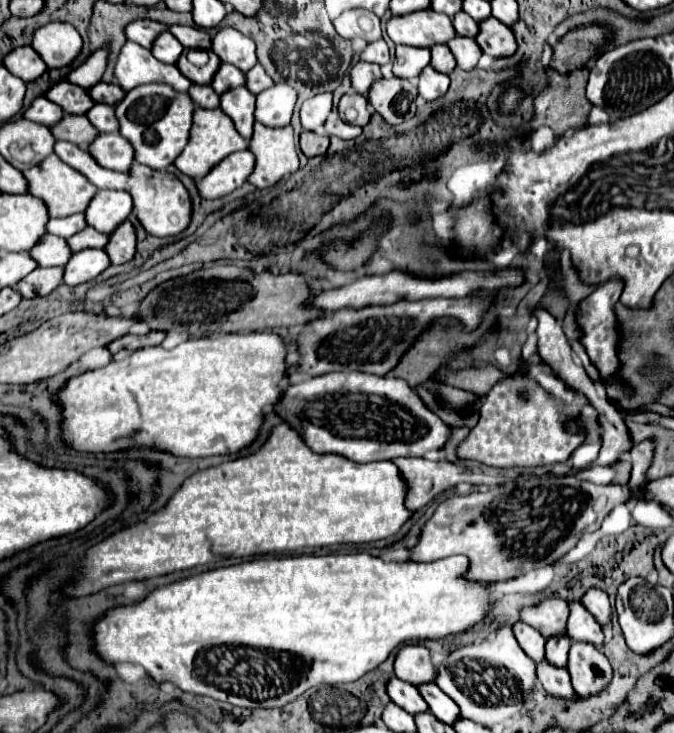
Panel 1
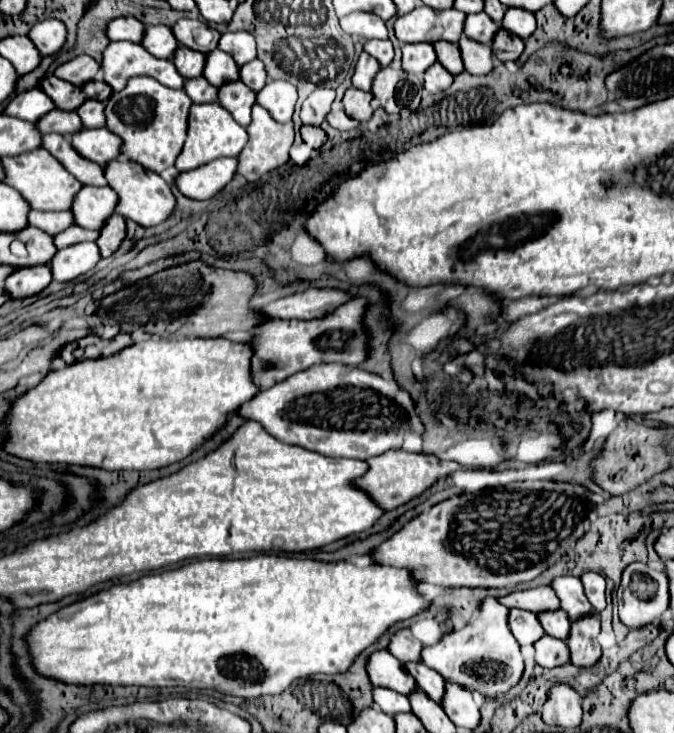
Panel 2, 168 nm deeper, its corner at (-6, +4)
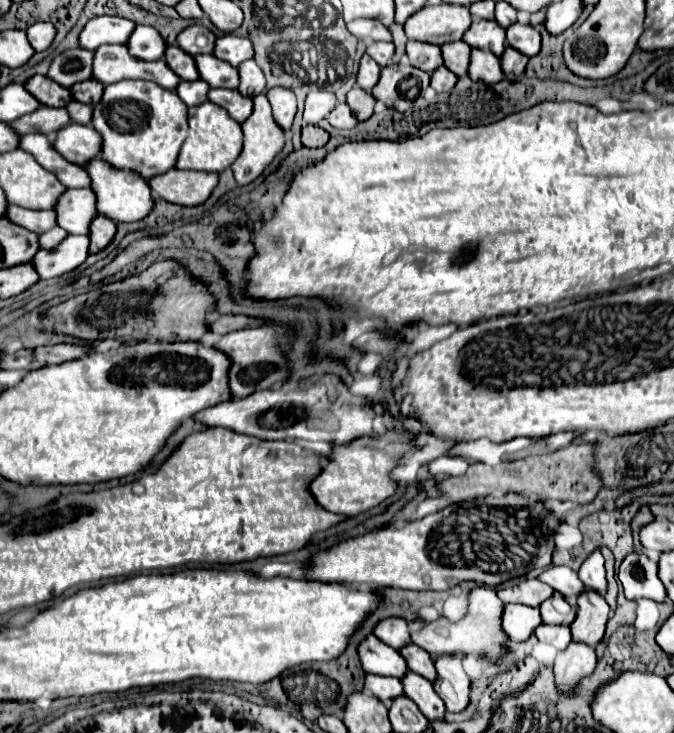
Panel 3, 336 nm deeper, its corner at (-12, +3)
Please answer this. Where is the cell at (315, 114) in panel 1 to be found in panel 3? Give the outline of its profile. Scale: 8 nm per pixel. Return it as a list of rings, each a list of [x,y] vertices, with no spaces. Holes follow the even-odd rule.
[[[324,90],[310,92],[303,112],[304,124],[318,124],[332,112],[334,104],[336,104],[336,96],[332,92],[324,92]]]

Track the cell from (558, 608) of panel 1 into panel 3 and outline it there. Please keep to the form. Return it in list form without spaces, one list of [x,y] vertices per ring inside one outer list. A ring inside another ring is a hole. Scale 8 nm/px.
[[[524,580],[516,586],[510,588],[500,588],[496,594],[502,602],[516,602],[516,604],[526,604],[526,606],[538,606],[544,602],[548,596],[552,596],[552,588],[540,580]]]

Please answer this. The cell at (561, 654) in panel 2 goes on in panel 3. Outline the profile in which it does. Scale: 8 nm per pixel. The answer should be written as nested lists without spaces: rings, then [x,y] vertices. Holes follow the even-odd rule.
[[[540,624],[536,630],[534,630],[536,638],[542,640],[542,642],[548,642],[552,644],[556,650],[564,650],[570,640],[572,640],[572,634],[570,634],[570,626],[550,626],[550,624]]]

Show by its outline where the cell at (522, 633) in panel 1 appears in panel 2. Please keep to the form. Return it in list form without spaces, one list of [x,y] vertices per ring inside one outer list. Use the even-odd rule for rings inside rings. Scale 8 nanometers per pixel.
[[[510,609],[510,629],[520,645],[534,645],[546,633],[538,621],[538,615],[524,609]]]

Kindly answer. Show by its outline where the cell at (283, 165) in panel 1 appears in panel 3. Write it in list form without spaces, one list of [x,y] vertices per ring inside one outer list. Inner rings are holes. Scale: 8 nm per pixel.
[[[260,94],[252,100],[254,100],[254,110],[252,110],[250,118],[242,124],[244,148],[242,148],[240,156],[234,160],[234,164],[230,166],[238,186],[246,186],[246,184],[254,182],[262,174],[262,170],[274,160],[274,156],[284,148],[284,130],[276,128],[276,122],[272,120],[272,108],[270,108],[266,94]]]

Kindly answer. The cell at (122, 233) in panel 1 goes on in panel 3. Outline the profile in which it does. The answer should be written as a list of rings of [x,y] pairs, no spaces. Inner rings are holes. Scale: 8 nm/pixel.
[[[94,216],[92,224],[90,224],[90,254],[100,252],[102,248],[106,248],[110,244],[110,240],[116,234],[116,224],[112,220],[108,220],[106,216]]]

